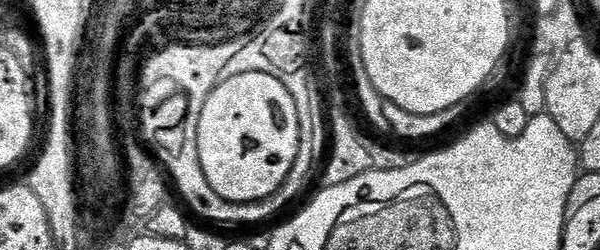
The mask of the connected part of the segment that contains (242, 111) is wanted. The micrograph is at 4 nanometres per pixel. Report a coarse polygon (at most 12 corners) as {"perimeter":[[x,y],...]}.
{"perimeter":[[270,73],[221,78],[194,123],[214,193],[259,203],[298,157]]}

